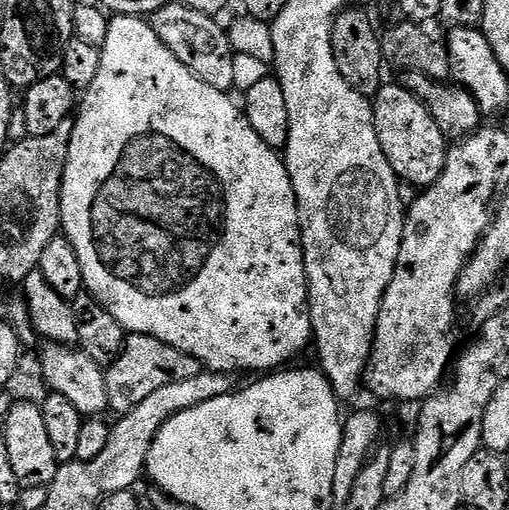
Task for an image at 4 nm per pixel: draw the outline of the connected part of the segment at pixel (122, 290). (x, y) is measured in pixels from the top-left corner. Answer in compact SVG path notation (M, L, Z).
M115 16L106 23L106 32L101 43L96 79L77 106L67 162L63 166L63 192L59 195L61 230L75 250L91 250L99 234L111 234L111 262L99 258L92 266L90 263L83 267L86 293L105 306L121 323L124 331L148 339L156 338L156 343L177 348L188 359L196 358L204 362L202 365L206 369L217 374L234 375L235 370L275 372L286 367L294 354L301 353L313 342L311 307L307 301L307 273L303 263L303 235L299 233L299 205L286 161L267 146L257 132L253 132L253 124L249 124L240 103L238 106L230 98L230 93L210 87L175 58L173 52L158 38L150 21L139 16Z

